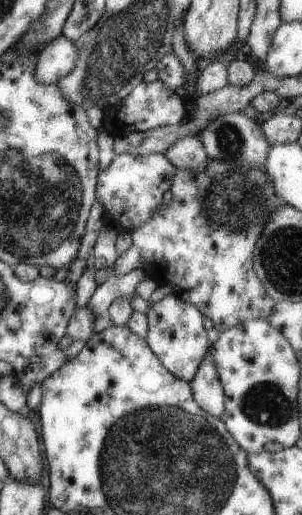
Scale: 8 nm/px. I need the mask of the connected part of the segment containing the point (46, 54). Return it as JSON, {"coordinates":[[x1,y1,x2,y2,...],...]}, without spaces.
{"coordinates":[[60,34,47,43,36,55,34,79,42,85,56,84,58,79,68,75,76,65,78,53,73,41]]}

